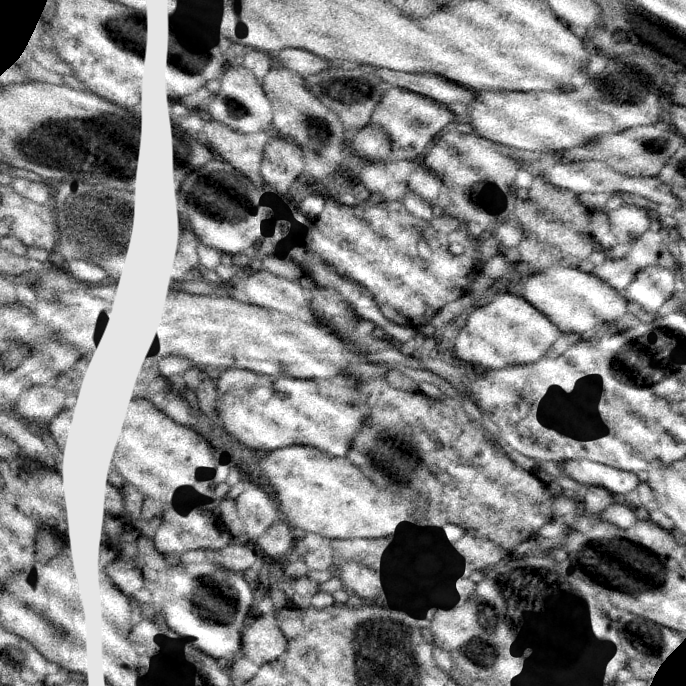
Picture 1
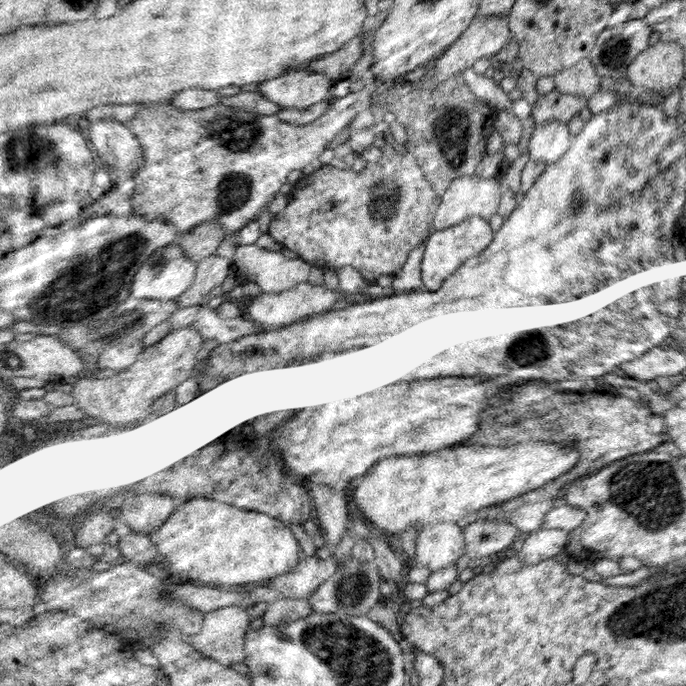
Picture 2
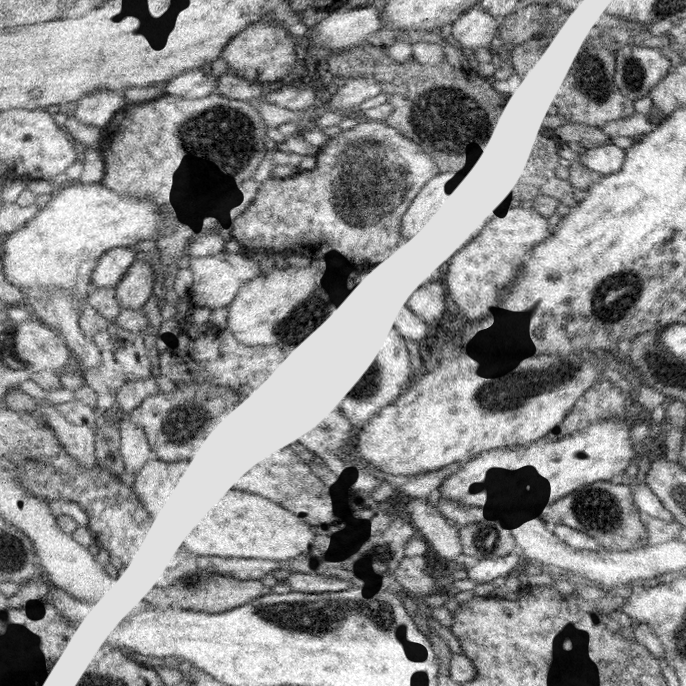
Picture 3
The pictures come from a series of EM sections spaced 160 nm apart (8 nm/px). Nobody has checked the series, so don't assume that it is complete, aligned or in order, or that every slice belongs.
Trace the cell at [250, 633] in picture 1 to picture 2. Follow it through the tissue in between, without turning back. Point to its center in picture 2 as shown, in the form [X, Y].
[431, 674]

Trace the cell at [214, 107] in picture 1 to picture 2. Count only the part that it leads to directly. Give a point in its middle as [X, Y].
[117, 145]

